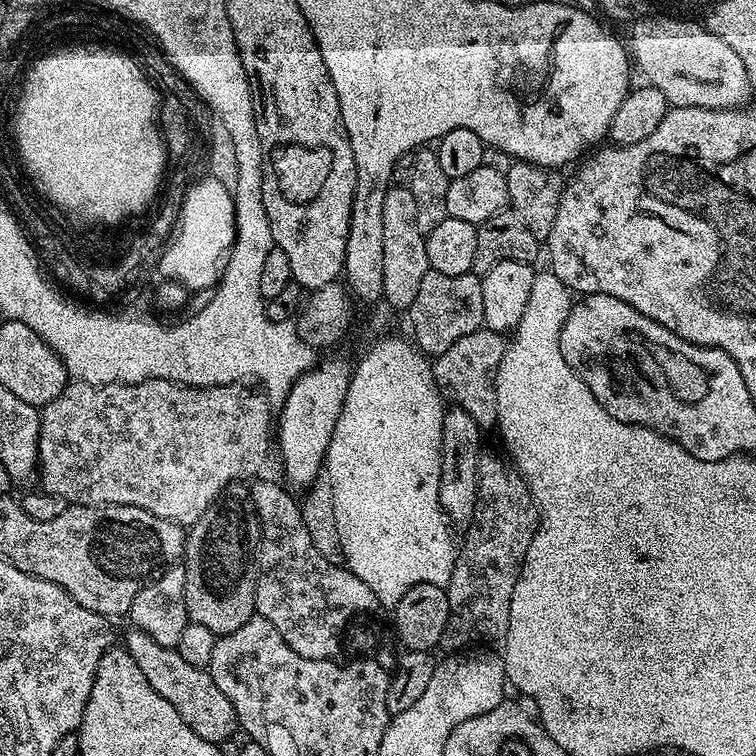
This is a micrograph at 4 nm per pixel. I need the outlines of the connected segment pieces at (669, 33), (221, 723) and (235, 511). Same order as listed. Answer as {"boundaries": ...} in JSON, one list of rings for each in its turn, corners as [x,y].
{"boundaries":[[[[655,15],[641,18],[631,25],[632,44],[630,56],[638,67],[644,71],[649,85],[662,90],[666,94],[669,105],[678,108],[727,108],[735,105],[750,90],[746,68],[742,66],[742,58],[726,44],[722,38],[706,30],[701,24],[692,20],[675,16]]],[[[132,628],[129,633],[126,647],[134,662],[138,662],[138,670],[142,670],[146,682],[150,682],[150,686],[154,686],[154,690],[158,690],[158,694],[162,694],[162,698],[166,698],[166,702],[170,702],[170,706],[182,714],[182,722],[186,722],[186,726],[190,726],[190,730],[194,730],[194,734],[206,742],[217,746],[228,742],[223,740],[230,739],[238,732],[236,711],[230,698],[226,698],[226,694],[214,686],[212,675],[198,666],[190,666],[190,662],[186,662],[186,658],[182,658],[175,648],[158,646],[150,634],[137,628]]],[[[233,482],[220,493],[220,497],[211,504],[202,514],[202,518],[198,518],[195,524],[191,525],[186,532],[186,543],[184,545],[184,555],[182,557],[182,567],[186,570],[186,610],[191,623],[206,626],[206,630],[210,630],[216,637],[222,637],[230,634],[234,630],[238,630],[238,626],[242,626],[251,616],[257,615],[256,610],[256,554],[260,543],[260,519],[256,516],[256,511],[252,505],[252,497],[250,488],[247,483]]]]}

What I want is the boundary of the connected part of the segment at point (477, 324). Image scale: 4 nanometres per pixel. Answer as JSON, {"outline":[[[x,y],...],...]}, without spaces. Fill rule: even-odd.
{"outline":[[[429,270],[418,286],[412,307],[406,316],[412,319],[414,343],[421,352],[429,357],[441,356],[458,338],[485,327],[482,310],[482,279],[472,272],[466,274],[438,274]]]}

